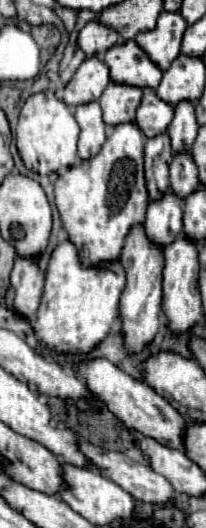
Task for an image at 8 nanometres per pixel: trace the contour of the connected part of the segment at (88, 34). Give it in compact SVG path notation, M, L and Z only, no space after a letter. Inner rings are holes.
M90 21L78 35L78 47L90 57L90 55L102 55L112 45L116 45L118 33L112 27L102 25L100 21Z

